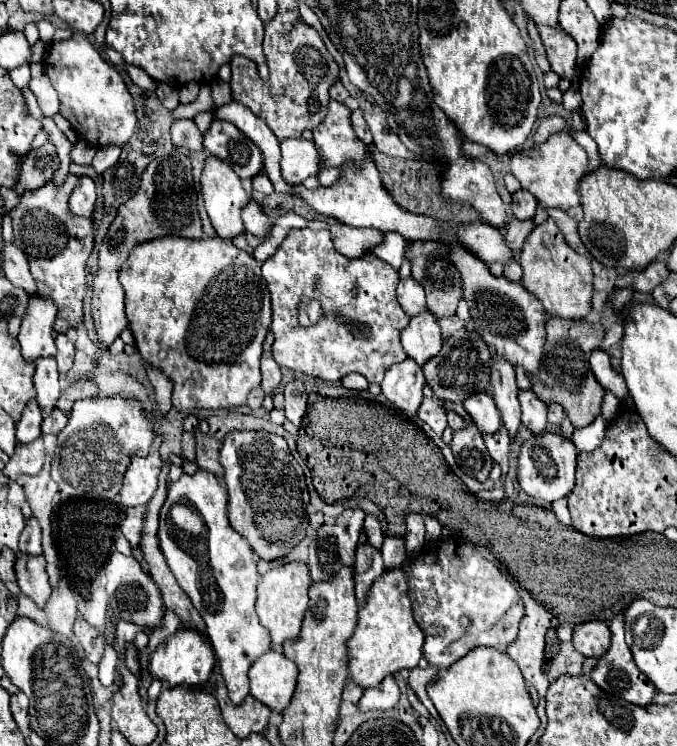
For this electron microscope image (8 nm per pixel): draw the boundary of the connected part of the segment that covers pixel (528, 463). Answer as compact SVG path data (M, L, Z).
M546 433L534 435L532 439L524 441L518 459L518 483L530 497L552 503L568 495L574 489L574 471L576 471L576 447L570 439Z

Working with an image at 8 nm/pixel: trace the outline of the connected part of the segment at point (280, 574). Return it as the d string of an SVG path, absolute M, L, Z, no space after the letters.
M292 561L280 565L266 573L258 583L258 597L256 597L256 613L260 623L270 631L272 643L282 645L286 639L294 639L300 633L300 625L308 607L308 587L312 585L308 575L308 565Z

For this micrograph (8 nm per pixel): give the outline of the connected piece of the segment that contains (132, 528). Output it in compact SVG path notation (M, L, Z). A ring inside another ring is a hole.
M146 505L126 509L126 517L120 525L124 537L130 541L132 547L138 547L138 543L140 543L140 529L144 525L144 509L146 509Z

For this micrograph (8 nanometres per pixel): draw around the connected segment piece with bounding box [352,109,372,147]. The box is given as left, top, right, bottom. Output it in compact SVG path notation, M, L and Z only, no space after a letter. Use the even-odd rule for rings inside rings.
M362 109L352 111L352 127L354 127L356 135L370 147L370 145L372 145L372 135L370 135L370 129L368 129L368 125L366 125L366 121L364 121Z

